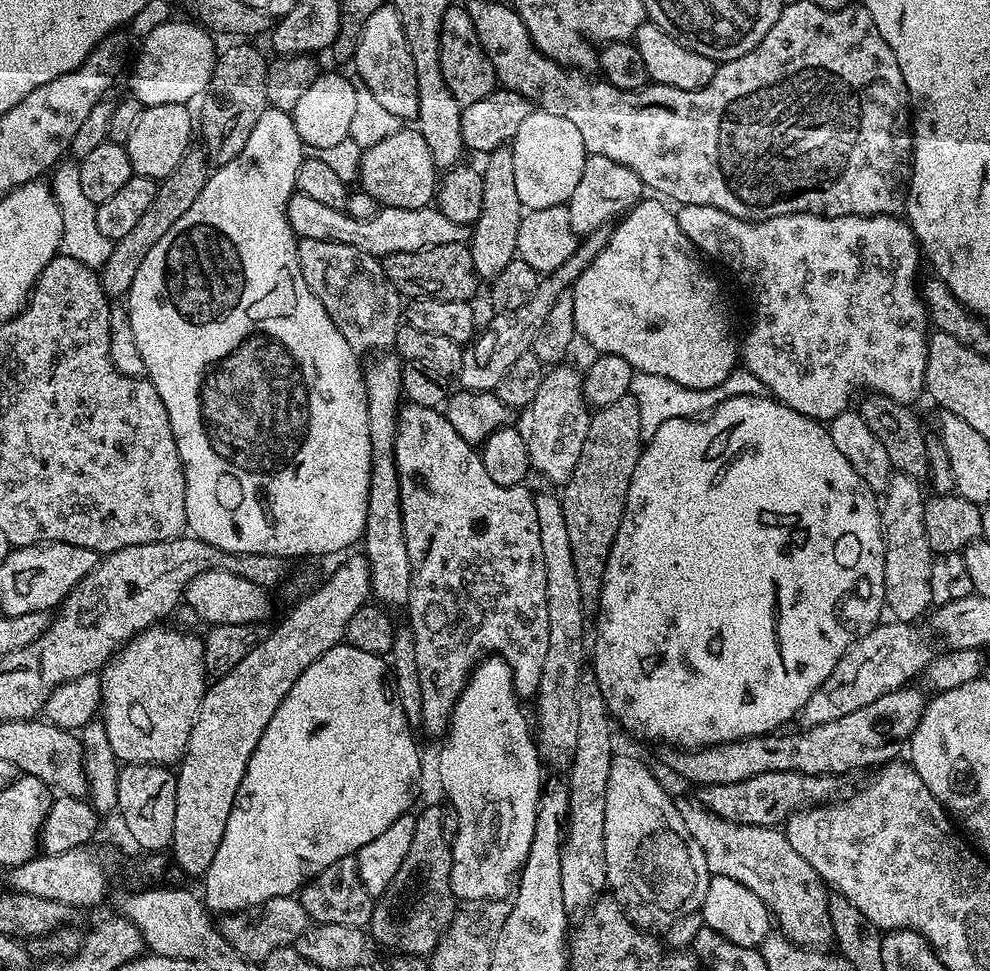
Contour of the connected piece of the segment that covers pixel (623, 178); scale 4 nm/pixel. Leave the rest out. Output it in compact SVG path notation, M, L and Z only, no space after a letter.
M589 155L582 166L582 178L578 178L574 194L570 194L567 200L570 226L578 234L587 234L596 228L605 227L614 216L619 217L640 203L645 192L644 183L638 174L634 174L634 170L630 170L630 166L622 166L610 158Z

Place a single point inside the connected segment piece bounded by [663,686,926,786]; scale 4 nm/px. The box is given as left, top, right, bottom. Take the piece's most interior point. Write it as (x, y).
(869, 737)

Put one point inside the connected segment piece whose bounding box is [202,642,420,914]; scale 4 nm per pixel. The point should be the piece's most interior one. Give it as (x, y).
(338, 763)

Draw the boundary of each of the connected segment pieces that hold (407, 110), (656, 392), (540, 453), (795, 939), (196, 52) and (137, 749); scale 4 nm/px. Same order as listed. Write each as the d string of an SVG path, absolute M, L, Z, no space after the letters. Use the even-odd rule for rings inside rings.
M385 2L366 18L366 26L362 26L362 38L358 38L358 50L354 61L355 75L374 94L390 114L394 114L402 122L415 121L418 114L418 86L414 78L414 62L410 58L410 50L406 46L406 34L402 34L402 18L398 18L398 10L390 2Z
M737 366L732 369L731 375L725 384L710 386L706 390L694 390L686 386L678 386L670 378L662 378L658 374L646 374L645 372L636 372L632 378L631 396L638 402L638 422L640 423L640 435L647 438L662 426L670 418L693 418L703 417L705 414L717 408L722 402L726 402L735 396L759 396L765 391L762 382L754 378L748 369L743 366Z
M556 366L545 371L542 386L527 409L528 430L526 429L529 462L552 484L567 484L578 458L582 458L582 445L586 443L586 430L590 430L590 405L584 399L584 381L579 371Z
M680 800L678 804L682 814L682 822L686 822L686 830L690 830L690 838L702 846L702 854L706 854L706 866L712 876L725 876L734 878L734 882L742 882L746 890L754 890L758 898L772 913L779 931L788 937L797 946L811 946L813 949L823 949L833 943L832 927L830 926L830 910L828 909L828 897L830 888L824 883L824 879L790 846L790 842L784 837L779 827L763 828L762 826L746 826L738 822L730 822L724 818L718 818L709 812L703 804L688 800Z
M168 19L155 26L139 41L140 53L135 53L132 68L131 95L147 106L193 103L192 99L203 97L208 91L208 83L214 74L218 55L217 41L207 28L201 28L191 19ZM136 60L136 65L135 64Z
M153 626L132 637L127 644L117 651L116 655L104 665L99 673L100 677L100 702L102 705L102 719L106 738L110 738L110 750L114 750L117 761L124 764L163 764L165 766L175 765L183 756L186 746L190 742L190 730L198 718L198 706L204 697L206 687L206 673L204 671L204 642L199 635L192 632L175 632L168 626Z

